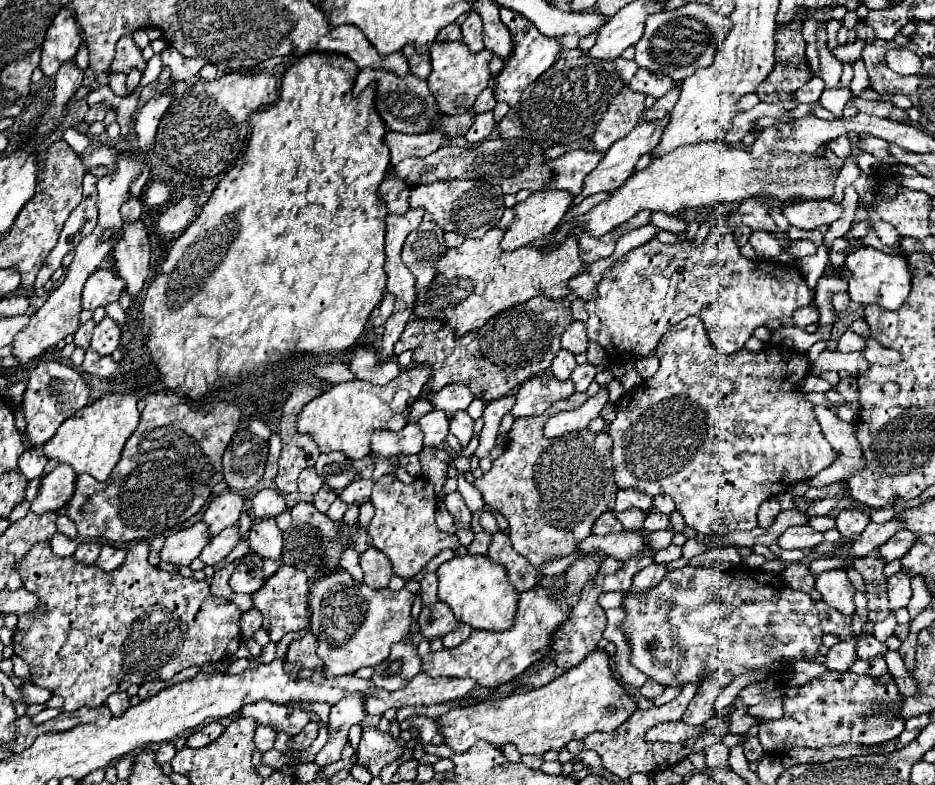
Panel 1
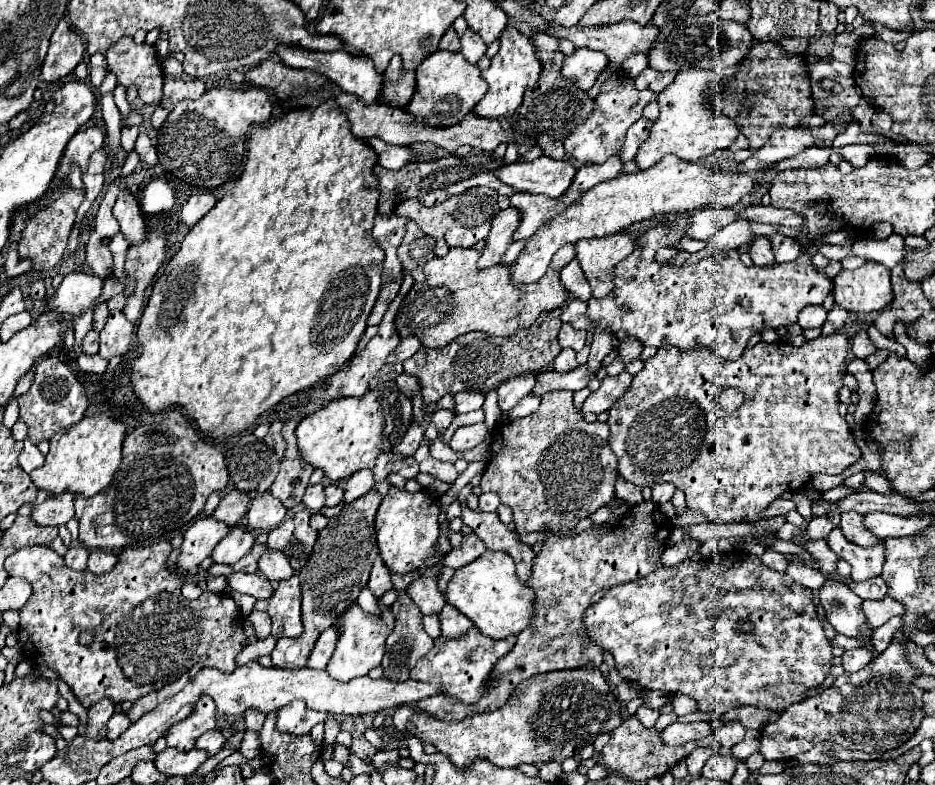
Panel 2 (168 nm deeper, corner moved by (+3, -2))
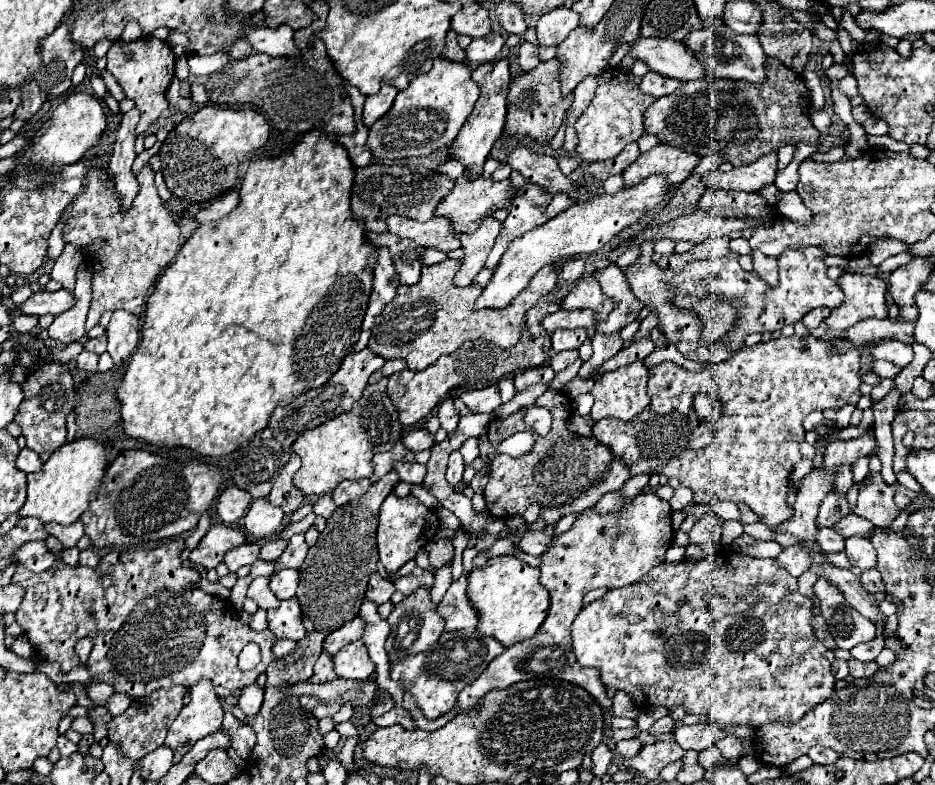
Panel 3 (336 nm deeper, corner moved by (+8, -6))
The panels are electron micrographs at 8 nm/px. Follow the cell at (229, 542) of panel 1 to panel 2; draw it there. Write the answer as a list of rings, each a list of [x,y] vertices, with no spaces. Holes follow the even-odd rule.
[[[233,528],[231,534],[227,538],[223,538],[217,548],[213,550],[211,558],[219,564],[229,564],[233,566],[235,562],[239,562],[245,554],[249,554],[249,550],[255,544],[255,536],[249,530],[243,528]]]

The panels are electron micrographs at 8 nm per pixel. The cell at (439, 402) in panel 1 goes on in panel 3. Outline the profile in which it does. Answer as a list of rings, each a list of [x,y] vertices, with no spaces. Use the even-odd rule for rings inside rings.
[[[488,386],[482,390],[472,390],[472,392],[464,392],[462,402],[468,406],[468,410],[476,410],[476,414],[480,412],[492,412],[494,408],[500,406],[500,398],[498,398],[498,390],[496,386]]]

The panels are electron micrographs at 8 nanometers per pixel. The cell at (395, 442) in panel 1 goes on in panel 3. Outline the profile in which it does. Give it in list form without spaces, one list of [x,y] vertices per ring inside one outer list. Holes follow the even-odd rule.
[[[410,430],[404,438],[402,438],[404,446],[412,452],[420,452],[420,450],[428,450],[434,444],[434,436],[426,430]]]

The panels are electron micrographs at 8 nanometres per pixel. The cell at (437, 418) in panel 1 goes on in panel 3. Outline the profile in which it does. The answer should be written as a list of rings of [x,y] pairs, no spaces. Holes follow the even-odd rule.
[[[446,398],[446,400],[440,404],[436,416],[438,416],[438,420],[440,420],[440,428],[444,428],[446,432],[452,432],[452,430],[456,428],[456,424],[458,424],[458,412],[456,412],[456,408],[454,408],[452,398]]]

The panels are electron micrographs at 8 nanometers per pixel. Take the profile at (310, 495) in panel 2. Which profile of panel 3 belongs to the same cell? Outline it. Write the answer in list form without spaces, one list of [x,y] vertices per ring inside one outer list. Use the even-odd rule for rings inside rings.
[[[324,494],[324,496],[320,496],[314,504],[314,514],[320,514],[320,516],[324,516],[324,518],[328,518],[334,510],[336,510],[336,506],[334,506],[334,502],[332,502],[332,496],[330,494]]]

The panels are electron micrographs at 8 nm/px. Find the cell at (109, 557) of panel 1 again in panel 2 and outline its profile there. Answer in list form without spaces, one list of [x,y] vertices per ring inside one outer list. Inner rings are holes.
[[[93,550],[89,554],[89,562],[87,562],[87,570],[93,574],[103,574],[109,572],[117,562],[117,556],[107,552],[107,550]]]

